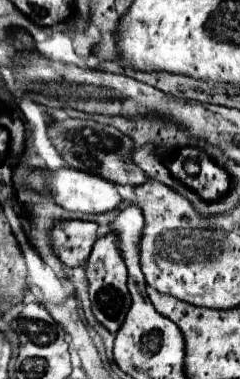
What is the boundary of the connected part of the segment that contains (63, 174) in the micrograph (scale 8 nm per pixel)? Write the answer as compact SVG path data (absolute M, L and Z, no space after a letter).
M63 167L55 175L49 175L49 177L43 177L39 173L33 173L33 175L27 177L27 185L31 189L37 189L37 191L51 189L53 191L53 197L55 197L55 203L59 203L67 211L85 213L85 215L109 213L109 211L117 209L121 205L121 201L123 201L115 183L111 183L111 181L107 181L103 177L97 177L93 173L79 171L79 169L71 169L71 167Z

